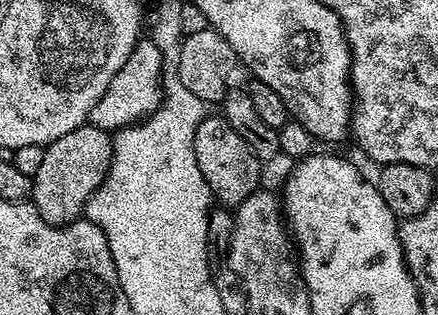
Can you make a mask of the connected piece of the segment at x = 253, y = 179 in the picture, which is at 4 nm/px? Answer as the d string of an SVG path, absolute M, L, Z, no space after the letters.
M208 114L201 125L197 125L197 133L193 137L193 153L197 157L197 169L201 169L201 177L205 177L212 196L218 202L220 199L224 208L240 207L253 192L260 190L260 158L247 144L245 137L241 137L241 133L237 133L237 129L233 129L233 125L229 125L222 114Z

